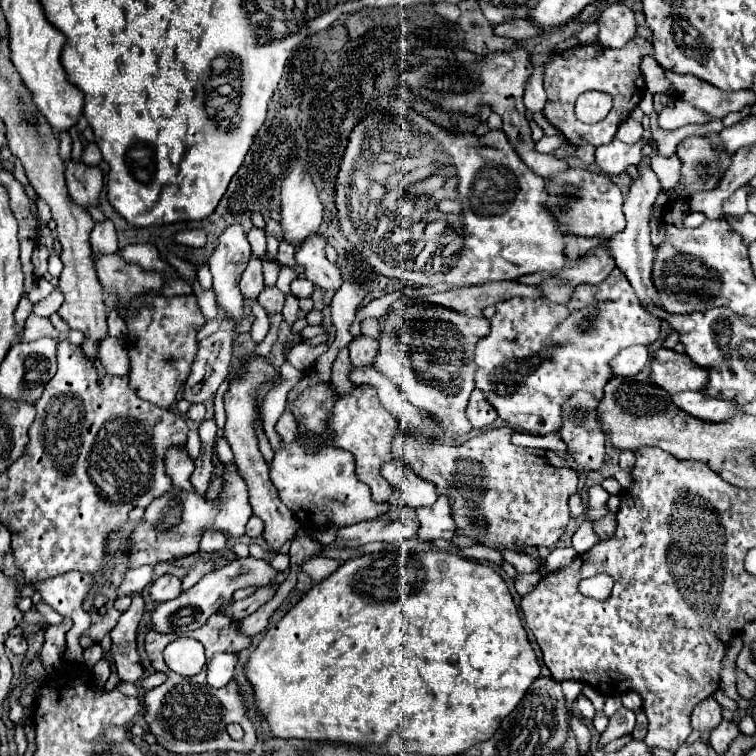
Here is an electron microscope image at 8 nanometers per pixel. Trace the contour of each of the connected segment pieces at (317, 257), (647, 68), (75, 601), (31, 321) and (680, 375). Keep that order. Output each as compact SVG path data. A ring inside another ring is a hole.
M313 234L311 238L307 238L299 246L295 258L297 258L299 266L303 268L305 278L311 280L315 286L319 286L323 290L339 290L339 286L343 284L339 268L333 266L325 258L325 240L323 240L323 236Z
M645 56L643 62L641 62L641 72L643 72L643 78L645 78L645 84L647 84L647 90L651 94L657 94L657 92L663 92L663 94L671 94L671 82L665 78L665 72L663 68L659 68L659 64L651 58L651 56Z
M67 572L65 576L35 582L35 590L43 596L43 600L53 606L53 610L57 610L61 616L69 616L73 620L73 628L67 634L65 650L65 658L69 664L81 664L83 660L79 636L91 626L91 616L83 610L81 604L91 586L93 578L81 572Z
M31 314L27 318L27 324L25 324L25 332L23 332L23 342L31 342L31 340L39 340L39 338L59 338L59 330L51 324L49 318L41 318L41 316L35 316Z
M659 348L653 352L651 358L649 382L667 390L669 394L685 390L703 390L707 382L707 370L693 364L691 358L687 358L685 354Z

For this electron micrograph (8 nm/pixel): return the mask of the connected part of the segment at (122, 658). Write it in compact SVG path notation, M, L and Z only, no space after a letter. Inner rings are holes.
M139 594L131 598L131 606L121 614L119 624L111 630L111 658L119 680L123 682L137 682L143 676L143 666L139 664L139 654L135 648L137 624L143 616L143 598Z

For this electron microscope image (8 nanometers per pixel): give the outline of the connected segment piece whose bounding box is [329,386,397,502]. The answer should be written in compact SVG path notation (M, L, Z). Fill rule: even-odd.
M355 386L349 396L339 396L329 418L329 426L335 430L335 446L349 450L357 460L357 476L369 484L375 502L389 502L393 490L388 490L387 480L381 476L381 464L393 460L391 440L395 436L397 420L381 406L377 390L373 386Z

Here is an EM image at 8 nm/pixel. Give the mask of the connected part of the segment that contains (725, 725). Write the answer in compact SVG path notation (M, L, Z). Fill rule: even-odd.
M721 720L721 724L715 726L715 728L711 730L709 744L711 744L711 748L713 748L717 754L723 754L723 752L727 750L729 742L731 742L733 738L737 738L737 736L739 736L739 728L737 728L737 724L735 724L733 720L731 720L731 722Z

